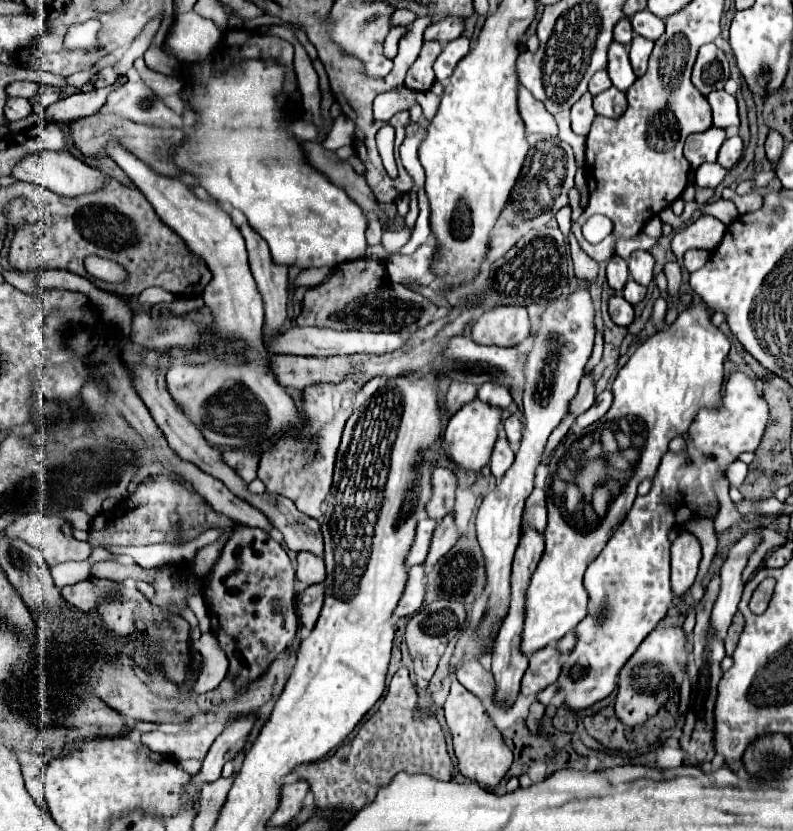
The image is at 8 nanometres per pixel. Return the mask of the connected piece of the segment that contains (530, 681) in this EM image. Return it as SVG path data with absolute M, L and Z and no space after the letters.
M546 645L530 657L530 667L522 679L522 695L536 695L538 691L546 689L548 685L556 683L558 673L562 671L560 665L560 651L556 645Z

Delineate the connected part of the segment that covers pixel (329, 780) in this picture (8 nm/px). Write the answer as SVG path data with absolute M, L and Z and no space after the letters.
M400 667L382 697L380 709L360 727L352 741L340 745L332 757L296 767L296 773L310 783L318 809L358 811L400 771L410 775L424 773L442 781L452 779L452 761L446 751L444 731L434 717L416 717L416 701L418 693L408 677L408 669Z

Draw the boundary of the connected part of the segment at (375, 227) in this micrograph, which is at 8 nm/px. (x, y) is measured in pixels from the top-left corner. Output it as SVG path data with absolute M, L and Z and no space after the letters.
M370 219L368 221L368 229L366 229L366 239L368 239L368 245L378 245L381 243L383 234L383 227L380 227L380 223L376 219Z

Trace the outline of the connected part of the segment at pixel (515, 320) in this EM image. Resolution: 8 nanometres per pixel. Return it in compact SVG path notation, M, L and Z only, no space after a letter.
M498 305L498 309L484 311L472 327L472 339L480 345L512 347L522 343L530 333L526 307Z

